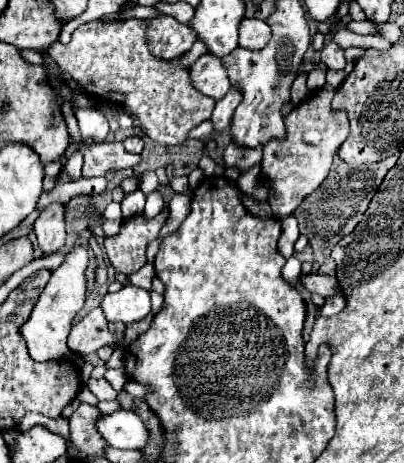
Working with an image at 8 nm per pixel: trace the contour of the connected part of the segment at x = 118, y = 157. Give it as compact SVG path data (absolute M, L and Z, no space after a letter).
M73 139L69 141L71 145L75 145L75 151L79 151L85 157L83 163L83 177L97 177L97 175L105 175L105 171L109 169L127 169L127 167L135 167L143 157L135 155L135 153L127 153L123 149L121 143L103 143L103 145L85 145L83 141L75 143Z

